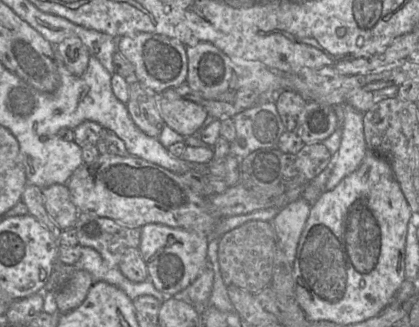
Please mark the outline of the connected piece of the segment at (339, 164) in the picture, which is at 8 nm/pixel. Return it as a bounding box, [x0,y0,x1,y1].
[325,104,368,190]

